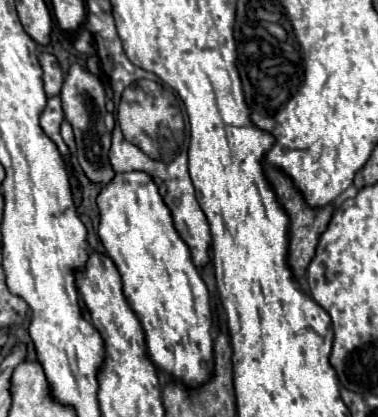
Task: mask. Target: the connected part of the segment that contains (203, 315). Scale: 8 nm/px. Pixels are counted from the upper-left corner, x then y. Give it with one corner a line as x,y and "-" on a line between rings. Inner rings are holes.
117,172
115,178
101,186
97,194
97,206
101,214
99,224
99,238
105,246
105,252
115,262
121,280
123,280
123,294
131,304
133,312
141,320
145,328
147,352
155,366
161,370
181,378
187,386
197,388
211,376
213,368
213,338
211,338
211,302
207,286
203,284
193,260
191,250
181,240
179,232
175,230
173,216
169,206
165,204
163,196
159,194
159,186
147,172

